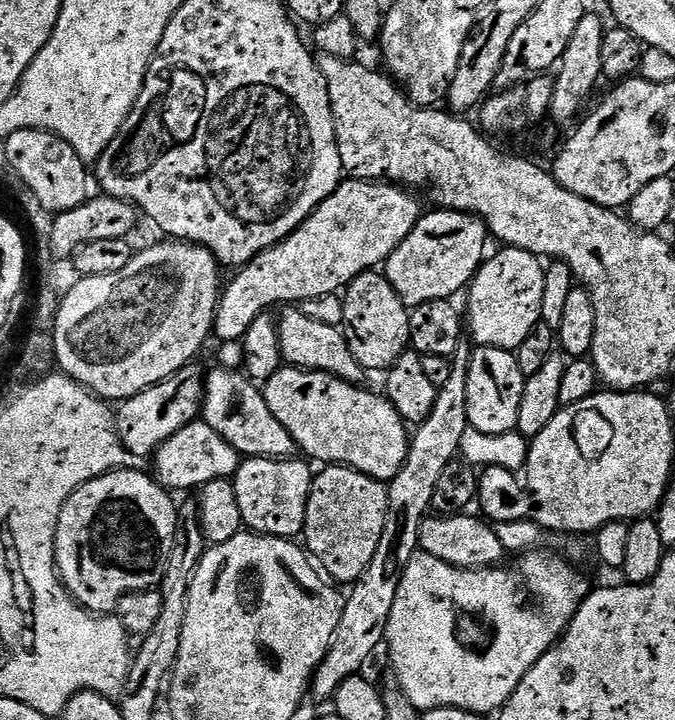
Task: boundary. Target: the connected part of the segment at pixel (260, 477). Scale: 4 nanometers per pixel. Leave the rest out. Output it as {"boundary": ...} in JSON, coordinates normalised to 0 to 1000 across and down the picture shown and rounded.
{"boundary":[[[361,636],[347,663],[353,704],[372,738],[387,744],[439,747],[449,740],[456,688],[462,679],[464,651],[456,651],[444,636],[401,639],[400,636]]]}

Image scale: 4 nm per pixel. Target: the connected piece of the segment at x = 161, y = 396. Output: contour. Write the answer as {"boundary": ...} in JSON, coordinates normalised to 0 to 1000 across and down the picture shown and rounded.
{"boundary":[[[290,503],[277,506],[274,511],[264,514],[240,532],[199,547],[191,556],[176,557],[169,572],[172,597],[178,601],[178,611],[193,631],[209,636],[230,635],[240,614],[246,614],[258,603],[264,603],[264,597],[270,597],[270,592],[283,589],[298,576],[305,517],[293,507],[295,504]]]}

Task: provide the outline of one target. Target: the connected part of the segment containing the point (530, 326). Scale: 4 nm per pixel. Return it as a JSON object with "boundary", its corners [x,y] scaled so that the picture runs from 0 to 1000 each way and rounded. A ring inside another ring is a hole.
{"boundary":[[[751,342],[742,343],[739,347],[742,350],[736,356],[724,354],[719,360],[690,401],[690,413],[693,411],[690,456],[698,471],[707,479],[719,483],[763,486],[773,481],[773,475],[779,475],[779,464],[785,464],[785,458],[791,458],[791,453],[801,449],[807,368],[803,365],[801,357],[788,356],[779,347]]]}

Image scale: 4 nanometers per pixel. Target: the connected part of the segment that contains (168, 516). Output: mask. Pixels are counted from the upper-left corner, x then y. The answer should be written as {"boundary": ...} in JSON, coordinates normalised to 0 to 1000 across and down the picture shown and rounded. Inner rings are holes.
{"boundary":[[[175,650],[156,661],[127,669],[92,703],[83,738],[83,793],[119,843],[144,853],[166,853],[172,838],[187,825],[236,818],[246,797],[246,781],[252,781],[252,764],[258,758],[264,700],[256,685],[234,671],[213,653]]]}

